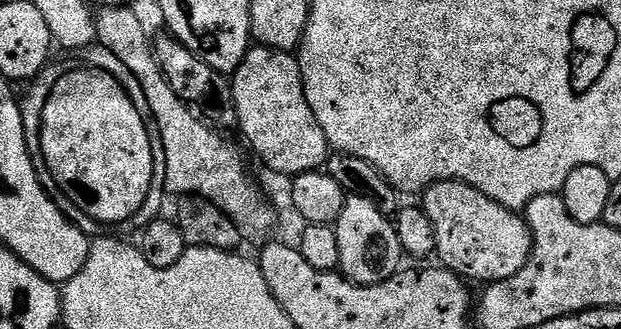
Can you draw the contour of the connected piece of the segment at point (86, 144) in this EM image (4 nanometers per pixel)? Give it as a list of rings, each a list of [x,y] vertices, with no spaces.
[[[66,70],[62,79],[57,82],[55,89],[51,89],[51,97],[47,97],[47,105],[41,114],[41,144],[43,145],[43,157],[45,158],[44,170],[49,170],[51,178],[57,182],[56,190],[65,194],[83,211],[88,217],[97,220],[98,224],[105,223],[125,223],[132,215],[137,215],[141,211],[141,206],[149,199],[149,190],[153,187],[153,151],[155,155],[155,145],[148,139],[148,130],[143,125],[143,120],[139,117],[139,110],[135,109],[131,103],[131,97],[125,87],[121,88],[121,83],[113,75],[108,75],[105,71],[73,71]]]

